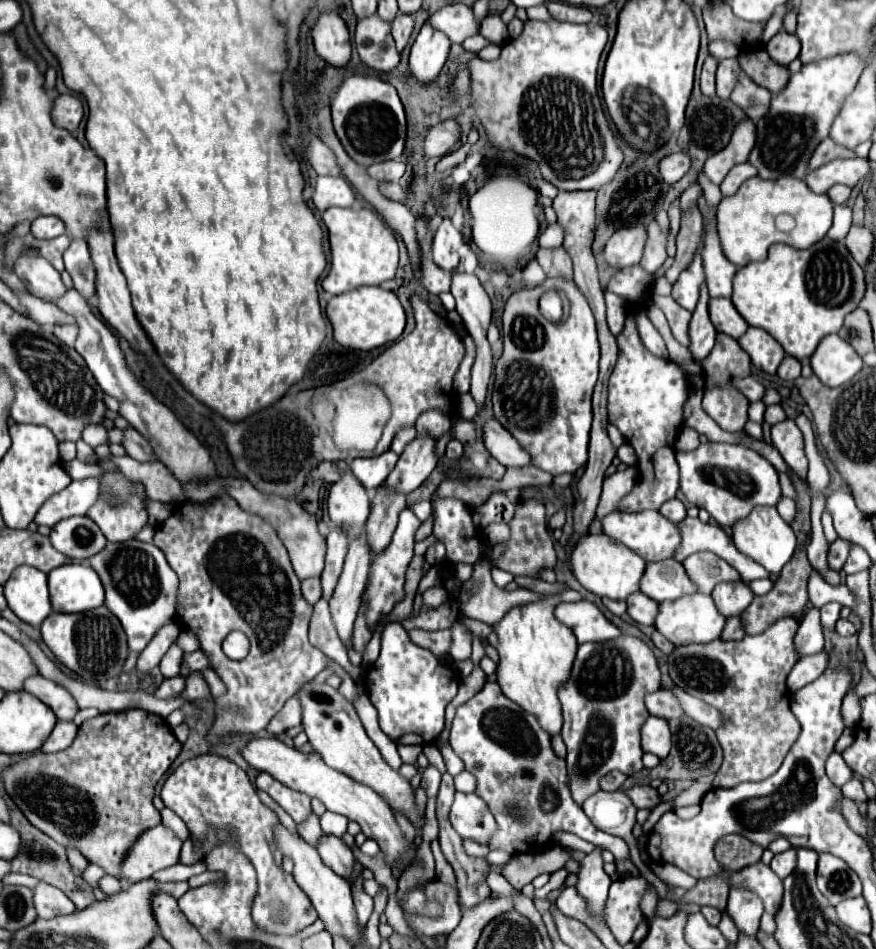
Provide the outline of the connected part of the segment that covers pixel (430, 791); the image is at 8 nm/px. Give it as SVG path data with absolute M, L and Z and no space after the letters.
M428 767L424 773L422 773L422 789L426 791L428 797L436 797L438 795L438 787L440 787L440 771L436 767Z

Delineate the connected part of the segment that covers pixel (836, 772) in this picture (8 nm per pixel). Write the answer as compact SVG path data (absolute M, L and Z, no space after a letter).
M832 751L832 753L828 755L828 759L826 759L826 775L828 775L830 781L832 781L834 785L838 785L838 787L842 787L848 779L852 779L850 767L844 763L842 755L836 753L836 751Z

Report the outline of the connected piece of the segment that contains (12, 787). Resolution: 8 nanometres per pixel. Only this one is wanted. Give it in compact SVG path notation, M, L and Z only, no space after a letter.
M128 709L94 717L78 727L74 743L58 753L34 753L14 765L2 769L6 793L18 803L18 809L46 835L64 847L78 849L90 863L102 867L108 875L122 879L122 863L138 837L160 823L160 813L152 805L154 785L178 757L182 743L174 737L168 723L154 713Z

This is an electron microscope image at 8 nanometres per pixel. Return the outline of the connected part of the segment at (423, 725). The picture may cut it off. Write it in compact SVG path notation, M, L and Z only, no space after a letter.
M388 623L384 627L380 657L368 673L368 697L378 709L380 729L390 739L416 733L426 743L432 743L444 729L444 709L456 697L458 685L460 677L454 667L440 663L436 655L410 643L402 625Z

